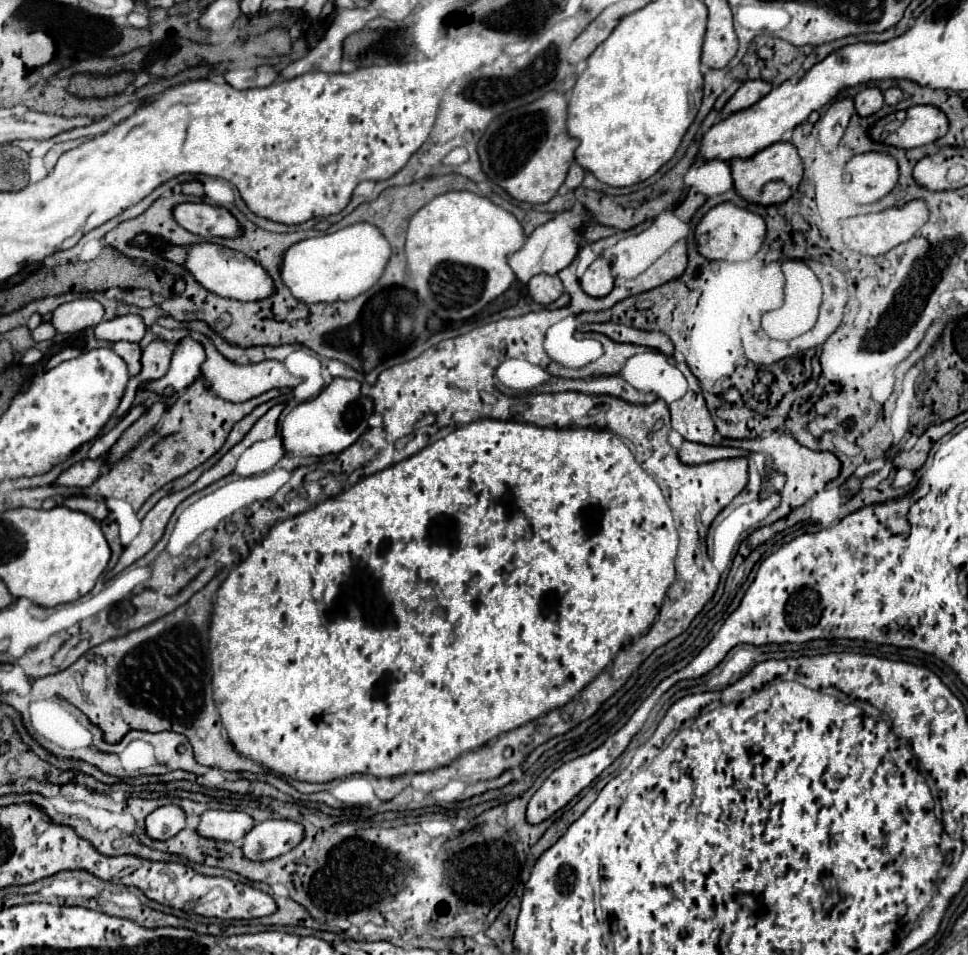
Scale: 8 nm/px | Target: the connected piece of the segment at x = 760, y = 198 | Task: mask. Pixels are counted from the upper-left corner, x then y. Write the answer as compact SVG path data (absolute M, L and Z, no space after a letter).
M773 143L771 147L759 151L757 155L749 159L733 159L731 161L735 191L757 205L779 205L785 203L793 191L799 187L799 181L803 179L803 165L797 155L797 149L791 143Z

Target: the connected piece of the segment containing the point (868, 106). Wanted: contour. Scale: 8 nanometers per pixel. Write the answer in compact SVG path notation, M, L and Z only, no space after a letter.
M865 87L855 95L855 111L863 117L873 115L883 105L883 91L879 87Z

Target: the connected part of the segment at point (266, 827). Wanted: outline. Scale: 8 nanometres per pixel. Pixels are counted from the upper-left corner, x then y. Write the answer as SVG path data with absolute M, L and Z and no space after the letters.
M267 819L255 823L255 827L243 837L241 849L251 861L267 861L291 851L301 839L303 827L299 823Z

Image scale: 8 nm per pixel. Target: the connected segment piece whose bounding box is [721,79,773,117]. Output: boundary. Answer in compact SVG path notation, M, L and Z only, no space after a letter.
M757 79L745 81L745 83L737 89L737 93L729 99L729 103L723 107L721 117L727 117L727 115L731 115L731 113L735 113L735 111L741 111L741 109L747 109L747 107L755 105L755 103L757 103L761 97L765 97L771 89L773 89L773 85L769 85L769 81L757 81Z

